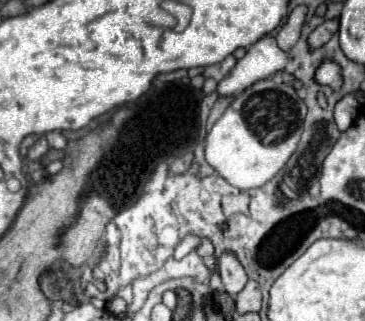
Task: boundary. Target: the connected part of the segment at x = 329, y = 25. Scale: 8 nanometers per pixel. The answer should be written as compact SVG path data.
M325 20L321 26L317 26L317 28L309 34L309 38L307 38L309 48L315 50L315 48L323 46L323 44L337 32L337 28L339 28L339 22L337 22L337 20Z

